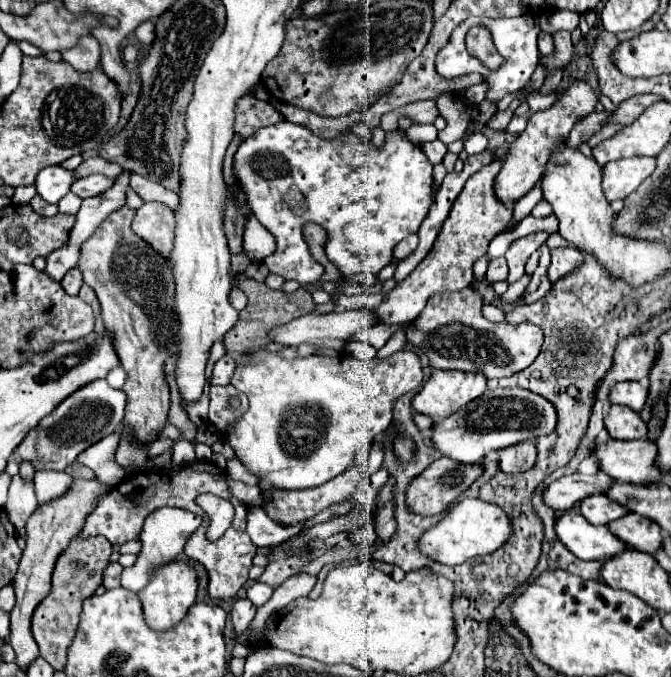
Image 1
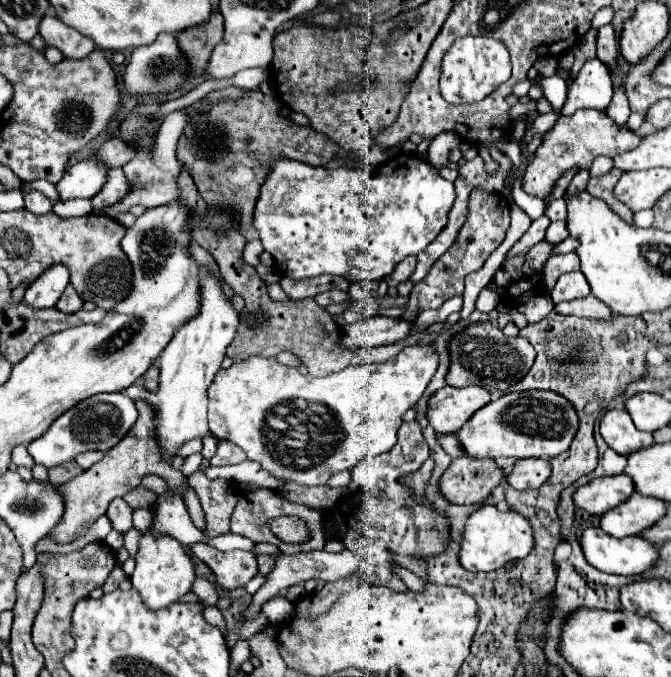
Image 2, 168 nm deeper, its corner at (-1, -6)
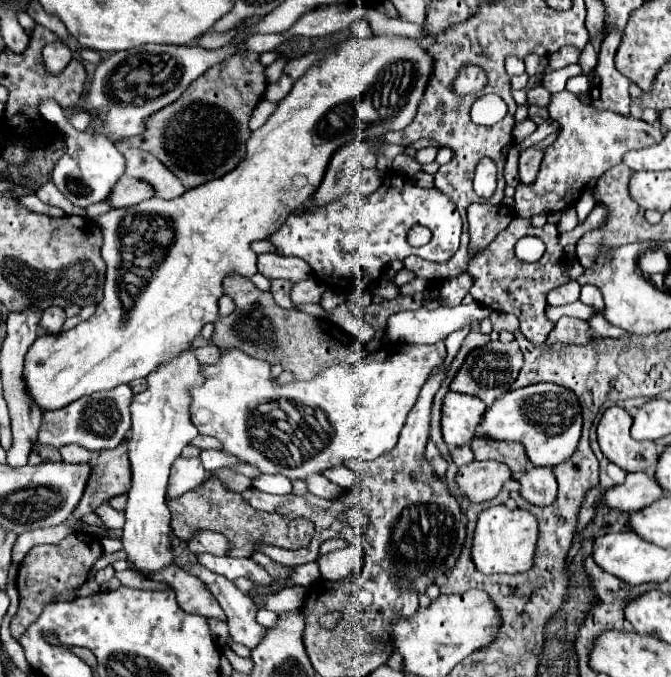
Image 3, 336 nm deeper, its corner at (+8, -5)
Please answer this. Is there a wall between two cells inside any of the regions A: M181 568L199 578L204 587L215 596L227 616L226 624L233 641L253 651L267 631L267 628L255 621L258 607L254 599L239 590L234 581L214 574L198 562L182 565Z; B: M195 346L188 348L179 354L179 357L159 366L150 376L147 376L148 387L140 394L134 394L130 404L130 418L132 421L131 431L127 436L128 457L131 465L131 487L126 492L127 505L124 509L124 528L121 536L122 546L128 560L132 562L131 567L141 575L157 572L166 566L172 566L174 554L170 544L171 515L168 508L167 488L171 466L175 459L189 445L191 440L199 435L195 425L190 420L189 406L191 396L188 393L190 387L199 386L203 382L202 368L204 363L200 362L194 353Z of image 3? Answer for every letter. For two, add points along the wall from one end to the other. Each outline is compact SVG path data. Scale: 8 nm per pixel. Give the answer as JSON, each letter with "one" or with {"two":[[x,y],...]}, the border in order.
{"A":"one","B":"one"}

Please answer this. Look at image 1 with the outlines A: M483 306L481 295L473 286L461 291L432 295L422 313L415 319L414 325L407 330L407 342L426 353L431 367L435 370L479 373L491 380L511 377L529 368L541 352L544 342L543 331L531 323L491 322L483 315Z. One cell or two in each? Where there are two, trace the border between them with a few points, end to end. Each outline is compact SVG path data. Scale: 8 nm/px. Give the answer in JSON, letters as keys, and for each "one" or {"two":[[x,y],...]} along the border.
{"A":"one"}

